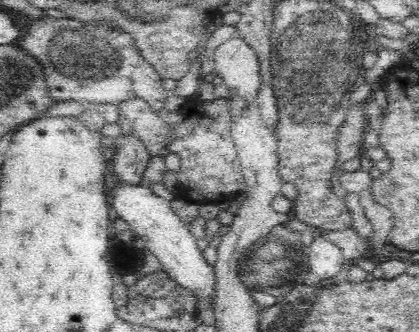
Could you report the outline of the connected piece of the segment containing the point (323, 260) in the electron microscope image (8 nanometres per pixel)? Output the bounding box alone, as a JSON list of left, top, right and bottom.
[302,239,346,280]

